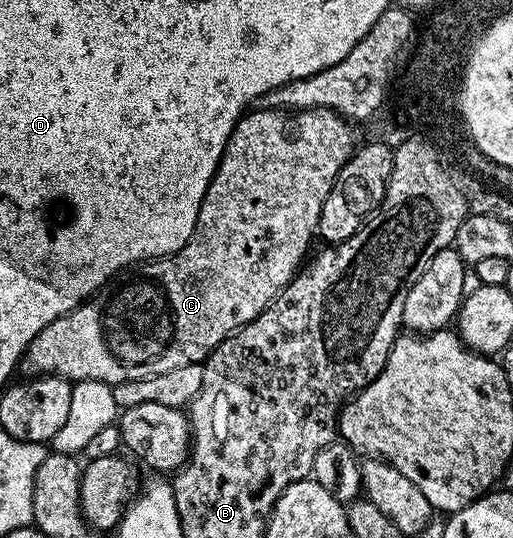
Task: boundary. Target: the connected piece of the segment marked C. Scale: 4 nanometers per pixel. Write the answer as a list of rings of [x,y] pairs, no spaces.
[[[269,107],[255,108],[247,112],[236,123],[232,135],[222,152],[222,158],[218,169],[210,181],[208,191],[200,203],[200,211],[196,219],[194,233],[190,241],[179,253],[171,253],[169,257],[160,257],[147,260],[129,271],[113,278],[102,286],[88,301],[83,301],[72,311],[60,315],[52,323],[48,323],[32,339],[32,343],[22,354],[21,368],[27,369],[30,375],[57,375],[65,377],[67,381],[99,381],[108,386],[116,386],[132,379],[144,379],[152,375],[164,375],[164,371],[172,371],[172,367],[184,367],[185,365],[197,365],[205,362],[218,344],[230,334],[247,325],[256,315],[263,313],[273,303],[275,297],[294,280],[300,266],[307,260],[306,252],[310,249],[310,240],[315,240],[318,231],[320,211],[324,207],[324,199],[328,199],[328,191],[332,191],[336,175],[340,167],[353,155],[356,148],[351,122],[333,109],[300,109],[291,111],[288,109],[272,109]]]

